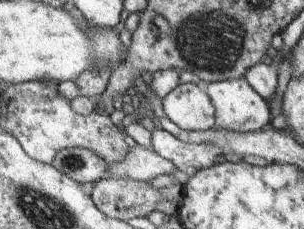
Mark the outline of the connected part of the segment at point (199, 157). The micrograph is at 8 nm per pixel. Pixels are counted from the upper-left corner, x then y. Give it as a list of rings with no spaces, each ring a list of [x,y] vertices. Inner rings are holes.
[[[155,130],[151,135],[154,151],[173,161],[190,178],[197,171],[218,164],[222,155],[226,154],[221,147],[210,142],[185,144],[166,130]]]

